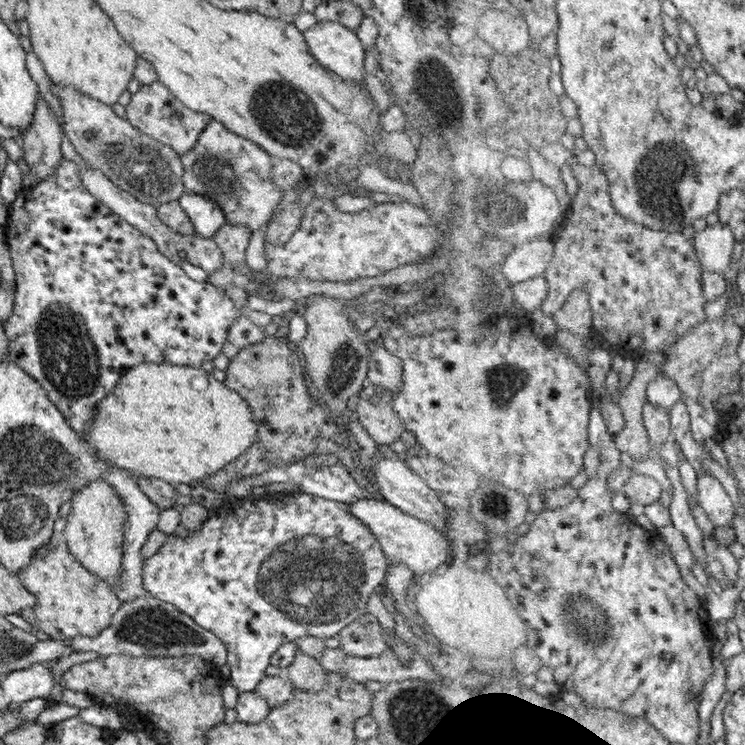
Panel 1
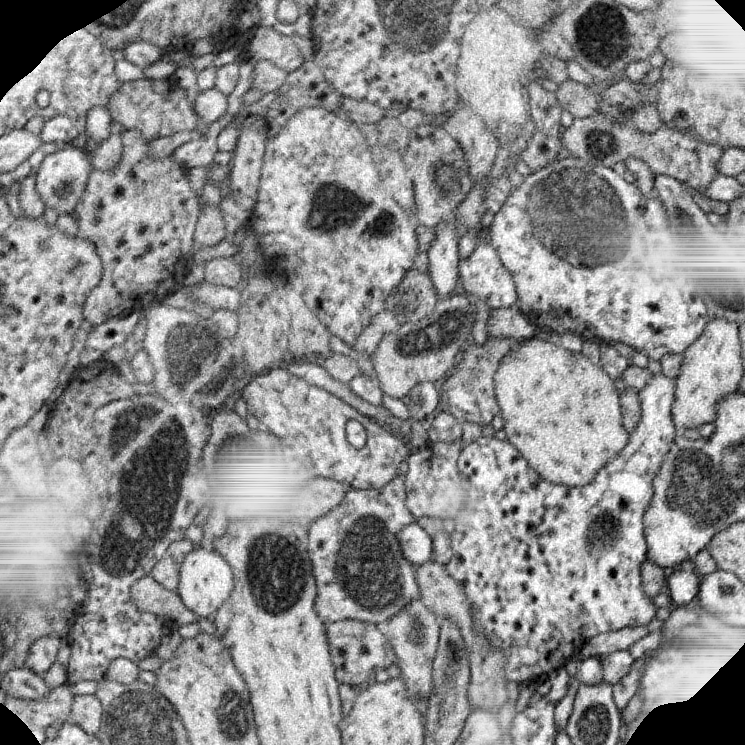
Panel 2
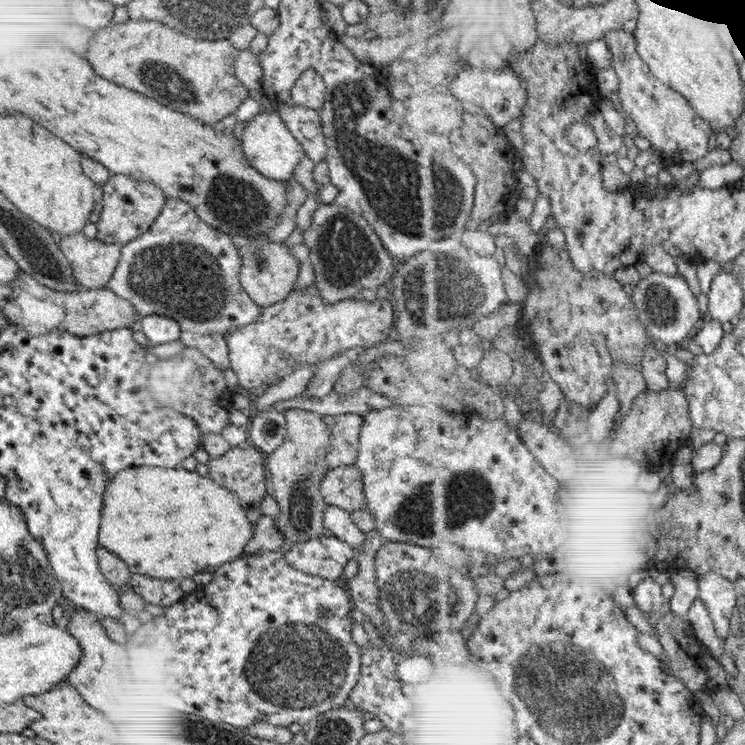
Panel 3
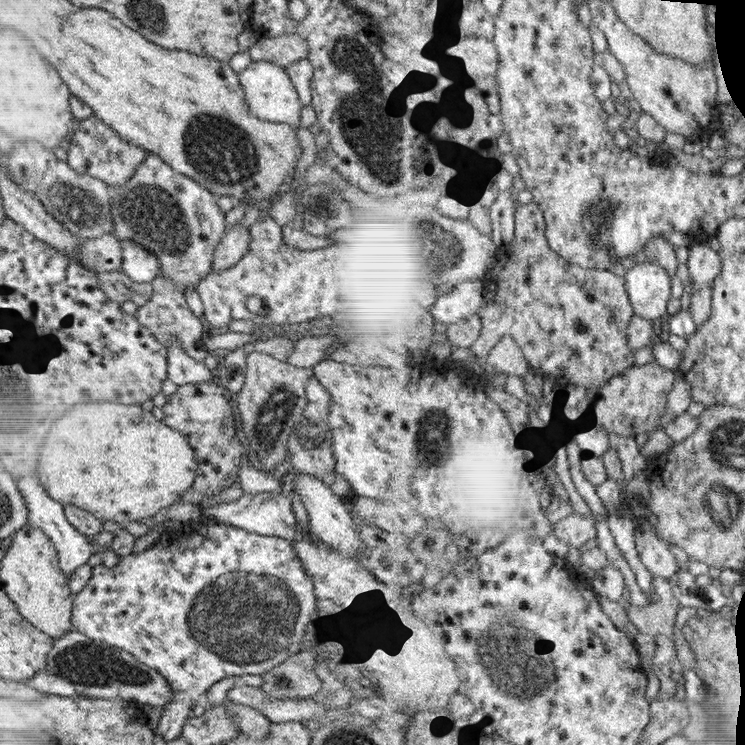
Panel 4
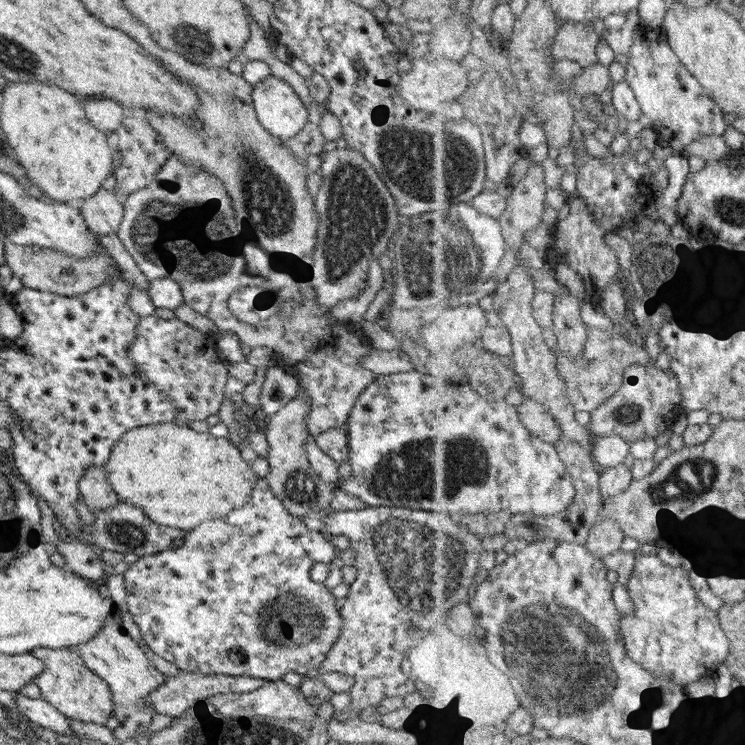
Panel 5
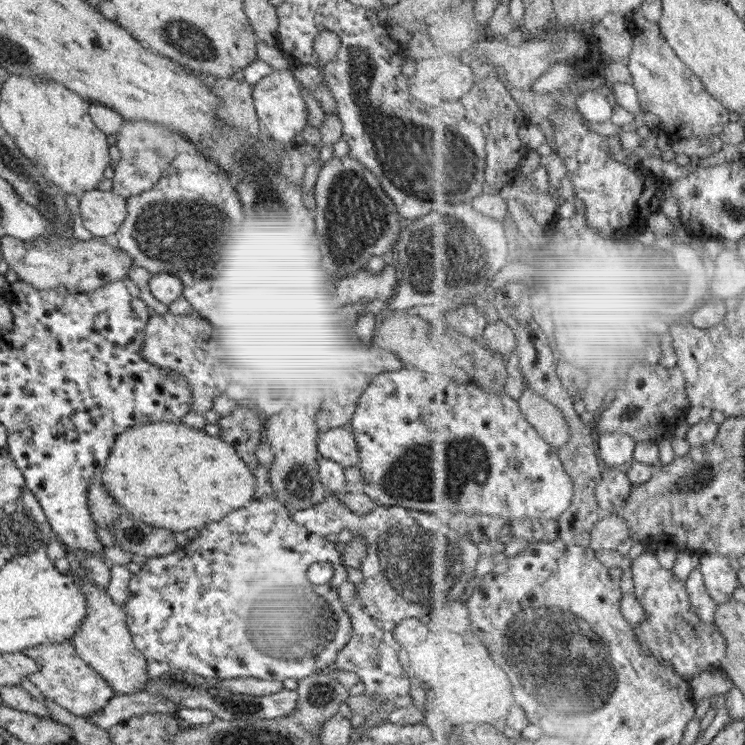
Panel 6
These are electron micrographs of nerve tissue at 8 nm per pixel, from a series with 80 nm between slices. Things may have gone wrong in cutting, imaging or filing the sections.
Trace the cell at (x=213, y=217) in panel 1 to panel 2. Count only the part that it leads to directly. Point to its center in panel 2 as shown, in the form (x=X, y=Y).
(x=417, y=543)

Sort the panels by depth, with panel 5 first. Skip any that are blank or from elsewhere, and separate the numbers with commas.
5, 6, 3, 2, 4, 1

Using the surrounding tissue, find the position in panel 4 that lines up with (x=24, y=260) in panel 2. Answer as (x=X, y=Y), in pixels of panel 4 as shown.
(x=615, y=201)

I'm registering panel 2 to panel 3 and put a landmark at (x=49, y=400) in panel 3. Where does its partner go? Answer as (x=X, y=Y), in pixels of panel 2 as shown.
(x=547, y=581)

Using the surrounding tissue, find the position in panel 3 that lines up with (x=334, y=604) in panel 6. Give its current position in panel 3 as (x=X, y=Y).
(x=339, y=643)

